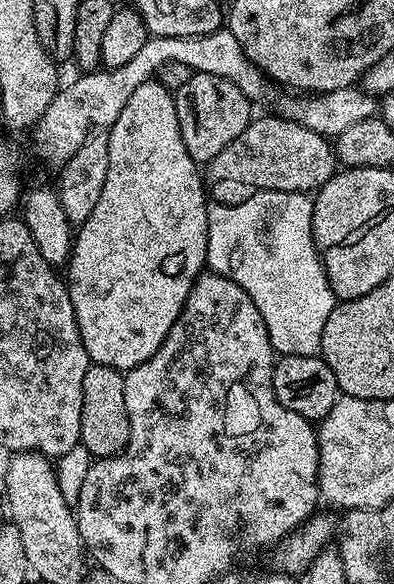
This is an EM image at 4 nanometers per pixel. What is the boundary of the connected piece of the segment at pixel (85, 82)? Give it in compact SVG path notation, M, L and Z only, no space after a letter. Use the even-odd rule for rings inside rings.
M229 27L212 31L199 37L152 37L147 36L144 47L124 67L115 69L99 68L93 73L82 73L75 81L70 81L59 88L58 94L48 103L48 111L40 118L32 130L32 136L38 142L34 149L38 157L46 165L61 167L66 164L76 151L92 134L109 130L120 111L124 111L124 103L132 96L132 91L140 87L140 83L151 80L164 63L175 61L184 63L196 73L220 75L220 79L228 79L228 83L236 83L240 91L250 98L251 102L258 100L266 93L267 78L244 55L244 47L240 47L236 35L232 35Z

